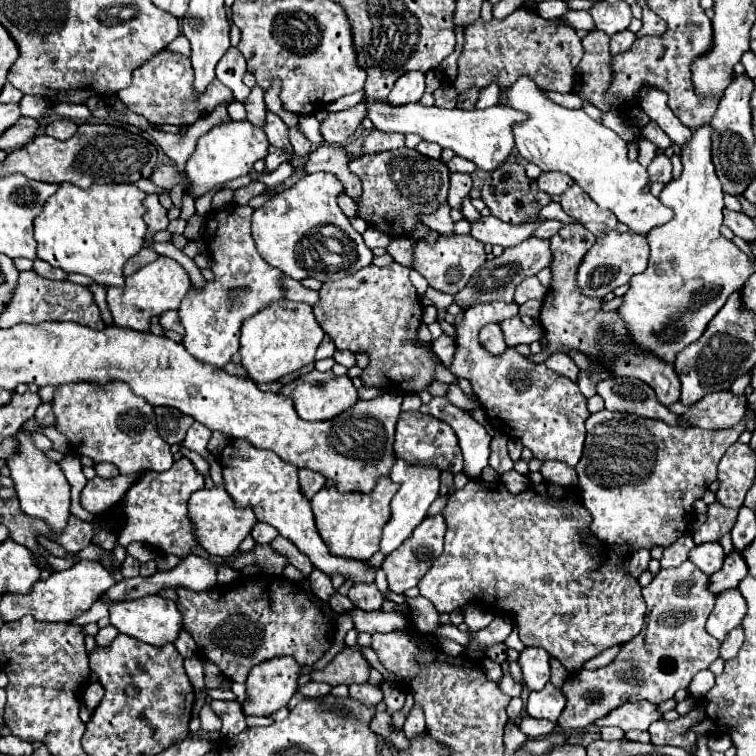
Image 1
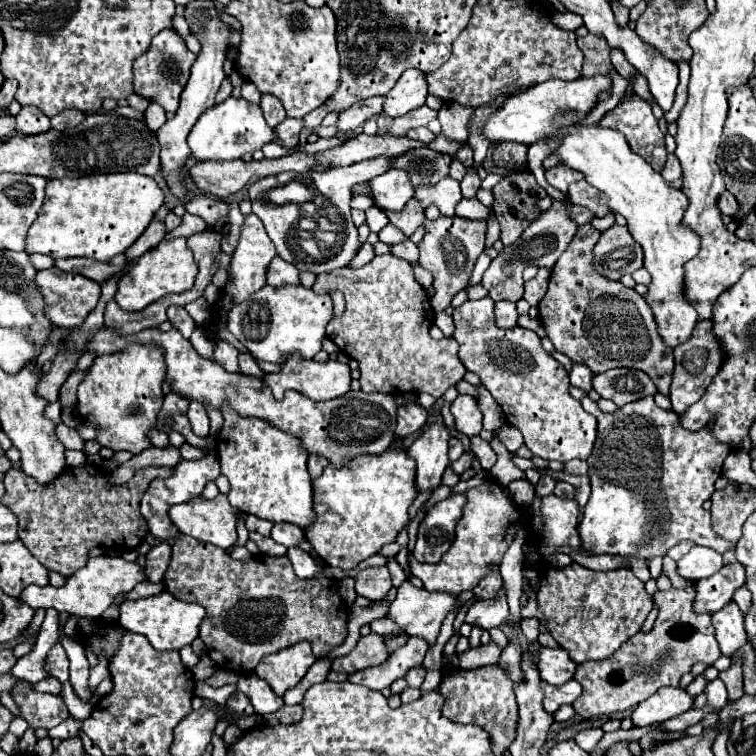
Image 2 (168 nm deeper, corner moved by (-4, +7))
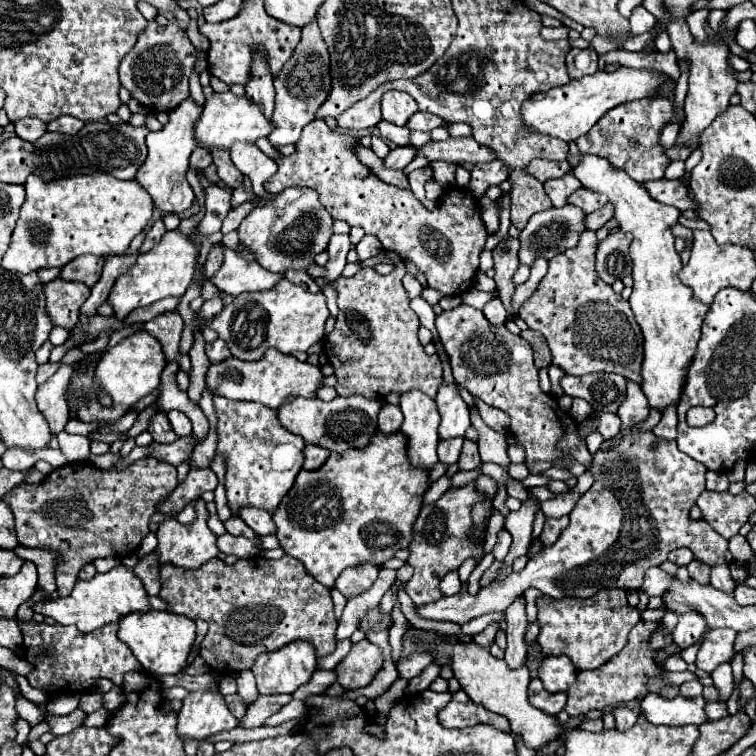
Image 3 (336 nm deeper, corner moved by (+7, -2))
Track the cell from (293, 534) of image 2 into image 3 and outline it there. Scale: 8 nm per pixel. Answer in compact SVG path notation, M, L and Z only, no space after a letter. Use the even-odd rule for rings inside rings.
M244 507L244 511L240 511L240 517L258 535L274 535L276 533L276 525L272 521L272 515L268 515L268 511L260 511L258 507L256 509L254 507Z

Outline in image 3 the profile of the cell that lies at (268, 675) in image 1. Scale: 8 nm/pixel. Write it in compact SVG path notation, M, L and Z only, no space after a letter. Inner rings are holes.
M304 639L260 655L252 667L260 695L294 693L316 671L318 655Z

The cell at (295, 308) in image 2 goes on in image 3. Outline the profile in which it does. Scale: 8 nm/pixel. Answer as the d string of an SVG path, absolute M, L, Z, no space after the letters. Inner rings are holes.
M280 279L280 283L268 291L252 291L238 295L234 303L222 309L222 313L212 319L210 327L228 343L234 357L244 361L256 361L264 355L268 347L280 353L308 351L312 345L322 341L324 323L328 319L328 307L322 293L310 293L300 285Z

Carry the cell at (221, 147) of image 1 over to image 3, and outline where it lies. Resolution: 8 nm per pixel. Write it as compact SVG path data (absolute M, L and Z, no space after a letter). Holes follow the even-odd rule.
M212 93L206 99L204 105L204 113L196 123L196 139L202 147L230 147L234 141L248 141L254 143L260 137L266 137L272 133L274 123L270 119L266 119L264 111L260 111L260 107L256 107L256 103L252 103L246 95L238 97L234 93Z

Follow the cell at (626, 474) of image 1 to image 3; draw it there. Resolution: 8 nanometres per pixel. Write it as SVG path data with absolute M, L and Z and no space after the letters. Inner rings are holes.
M628 381L628 391L624 403L620 403L620 409L616 411L622 419L622 431L626 431L624 439L618 447L612 447L610 451L598 451L592 459L592 465L588 471L594 475L594 485L578 499L576 507L570 513L570 525L566 531L558 537L558 541L552 547L542 547L534 557L528 559L526 567L522 571L512 571L504 579L494 579L490 585L482 587L476 595L470 593L456 593L450 597L442 597L438 603L428 603L422 607L416 607L416 611L422 617L436 619L436 621L452 621L458 625L468 623L474 617L494 613L494 611L506 611L506 607L522 595L526 589L536 587L544 595L552 599L564 599L564 597L592 597L602 589L618 587L618 589L638 589L644 581L644 573L648 567L662 565L668 559L668 553L678 547L692 549L694 557L708 565L730 565L732 553L728 551L728 541L722 535L716 535L712 527L704 521L692 521L690 509L696 505L696 499L704 491L706 481L706 467L686 453L682 453L676 447L676 441L664 441L652 435L652 431L638 431L632 433L630 429L644 421L648 417L648 403L644 399L644 393L638 383Z

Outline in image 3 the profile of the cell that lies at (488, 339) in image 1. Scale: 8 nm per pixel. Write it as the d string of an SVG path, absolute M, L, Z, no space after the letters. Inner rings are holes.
M494 297L492 301L488 301L482 311L484 311L486 319L492 325L504 325L506 323L506 309L504 309L504 305L502 305L502 301L498 297Z

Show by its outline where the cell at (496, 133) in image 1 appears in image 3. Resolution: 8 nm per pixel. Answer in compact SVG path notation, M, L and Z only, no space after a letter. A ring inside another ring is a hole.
M620 67L614 73L598 71L594 75L586 75L584 79L572 79L570 83L562 87L554 87L548 93L532 95L522 103L522 115L526 119L526 125L532 131L546 133L552 137L558 137L562 141L576 141L580 135L588 133L592 125L612 107L618 107L628 101L646 99L658 95L670 77L660 71L648 71L648 69L628 69Z

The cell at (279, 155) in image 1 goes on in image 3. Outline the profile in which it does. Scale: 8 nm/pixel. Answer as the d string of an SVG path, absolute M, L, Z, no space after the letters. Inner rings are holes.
M316 21L302 29L302 39L296 45L296 51L292 53L292 59L284 63L280 75L274 75L274 89L276 89L276 107L272 113L274 131L268 135L268 139L272 145L296 143L300 139L302 129L316 117L320 103L324 103L328 91L332 89L328 49Z

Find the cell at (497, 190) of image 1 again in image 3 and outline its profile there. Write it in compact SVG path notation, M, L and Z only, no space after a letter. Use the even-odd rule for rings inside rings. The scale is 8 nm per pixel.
M506 239L502 241L508 245L508 251L502 251L500 247L496 247L494 253L494 281L496 281L496 289L498 289L498 297L504 303L506 311L508 311L508 321L514 321L516 317L512 315L512 295L516 285L512 283L512 275L516 273L520 261L516 259L516 251L520 249L520 241L518 239Z

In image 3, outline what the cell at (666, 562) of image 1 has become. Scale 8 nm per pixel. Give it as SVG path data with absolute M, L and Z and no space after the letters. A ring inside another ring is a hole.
M676 549L676 551L670 551L670 555L668 555L668 561L676 563L676 565L688 565L692 559L694 559L694 555L688 549Z

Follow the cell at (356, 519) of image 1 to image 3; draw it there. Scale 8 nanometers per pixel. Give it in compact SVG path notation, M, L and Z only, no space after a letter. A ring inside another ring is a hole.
M376 431L372 443L364 451L344 451L344 455L330 453L326 463L316 471L302 469L292 485L292 491L280 501L280 507L274 511L276 537L284 553L300 559L306 571L326 587L334 587L338 575L352 565L374 563L384 565L394 557L396 551L406 549L412 541L412 527L422 509L422 499L430 487L430 471L420 471L408 463L408 439L402 431L384 435Z

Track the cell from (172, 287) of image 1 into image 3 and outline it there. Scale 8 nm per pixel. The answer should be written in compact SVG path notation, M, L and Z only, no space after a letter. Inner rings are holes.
M166 231L164 237L144 255L140 255L136 259L136 263L132 265L132 269L128 269L124 275L120 275L110 291L108 301L114 307L114 313L124 319L130 311L138 309L138 307L146 307L152 305L158 299L164 297L182 297L186 293L186 289L192 283L194 277L194 269L196 269L196 247L190 241L188 235L176 231Z

